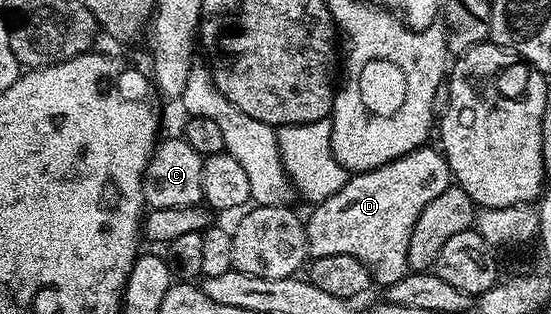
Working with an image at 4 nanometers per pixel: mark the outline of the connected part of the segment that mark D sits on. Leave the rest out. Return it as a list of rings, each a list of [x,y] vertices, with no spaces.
[[[430,145],[385,164],[381,168],[355,172],[333,196],[318,203],[306,219],[307,248],[314,257],[348,254],[369,268],[372,279],[386,288],[409,272],[413,224],[429,200],[441,196],[453,184],[447,159]]]

